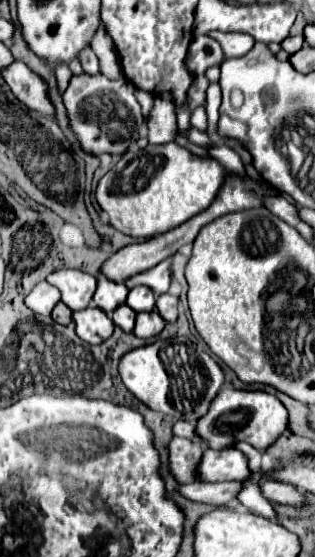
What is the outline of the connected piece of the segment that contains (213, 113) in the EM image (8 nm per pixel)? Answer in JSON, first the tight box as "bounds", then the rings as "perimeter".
{"bounds":[206,83,222,142],"perimeter":[[[211,83],[210,88],[206,91],[206,114],[208,117],[208,134],[212,140],[218,142],[216,136],[216,122],[218,122],[219,108],[221,105],[222,96],[219,83]]]}

